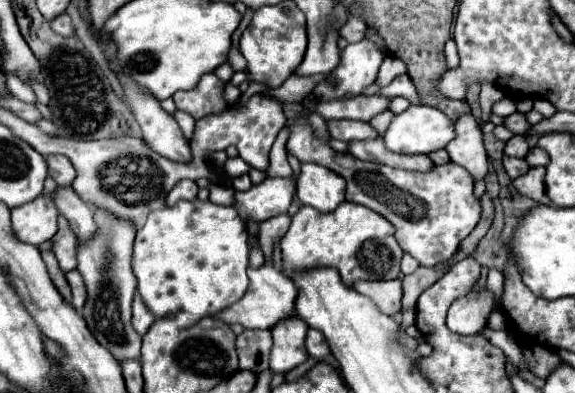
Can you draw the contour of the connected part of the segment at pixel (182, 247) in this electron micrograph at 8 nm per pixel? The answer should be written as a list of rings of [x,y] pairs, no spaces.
[[[182,201],[174,207],[152,211],[144,227],[136,233],[132,251],[132,271],[138,279],[138,293],[142,303],[156,319],[176,317],[178,327],[192,327],[204,317],[214,317],[230,307],[248,289],[246,269],[250,265],[250,245],[246,221],[238,215],[236,207],[216,205],[212,201]]]

